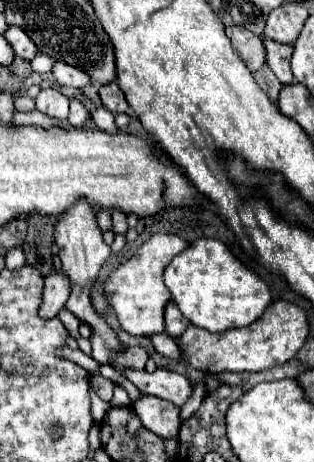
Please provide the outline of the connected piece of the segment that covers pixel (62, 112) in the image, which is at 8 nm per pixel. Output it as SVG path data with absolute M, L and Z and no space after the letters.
M55 88L41 90L37 96L37 110L43 114L57 118L57 120L67 120L69 116L69 100Z

